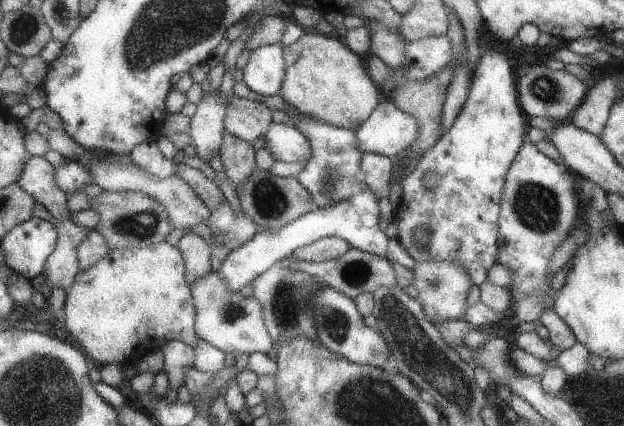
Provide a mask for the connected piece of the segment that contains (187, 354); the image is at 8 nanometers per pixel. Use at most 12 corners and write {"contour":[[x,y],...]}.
{"contour":[[180,340],[163,350],[168,387],[178,392],[197,368],[196,350]]}

